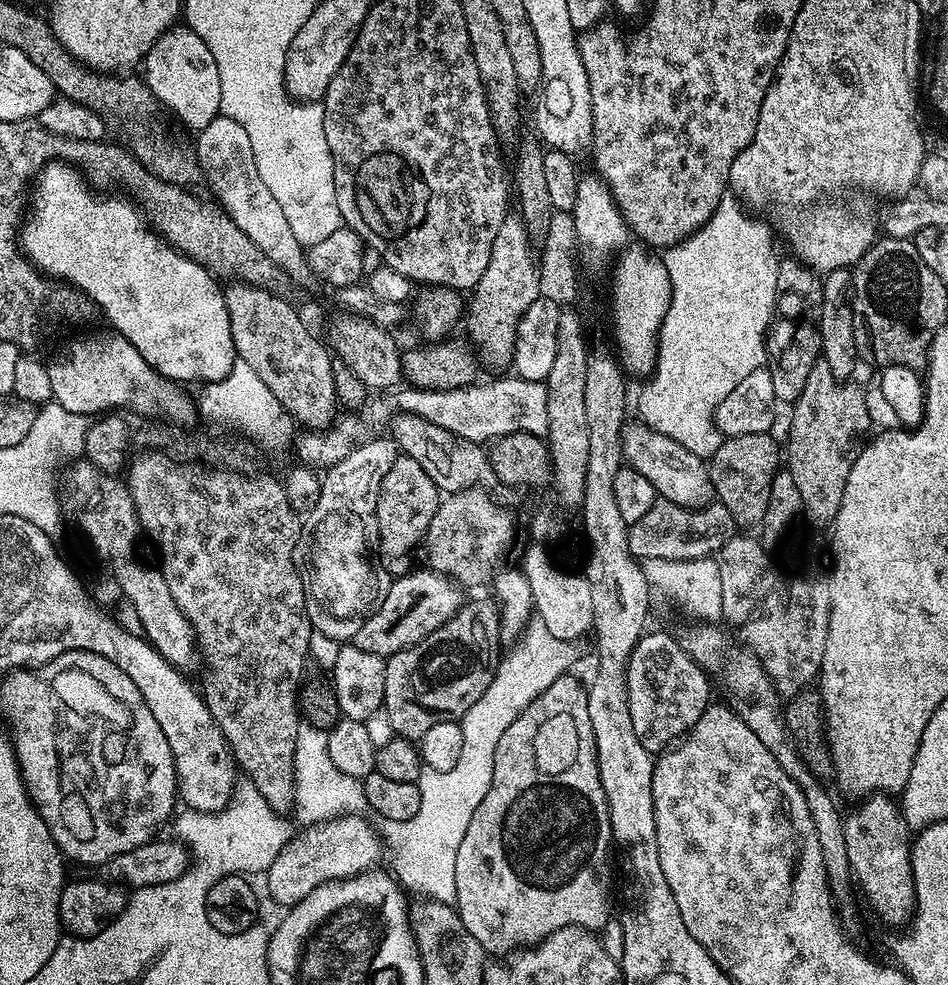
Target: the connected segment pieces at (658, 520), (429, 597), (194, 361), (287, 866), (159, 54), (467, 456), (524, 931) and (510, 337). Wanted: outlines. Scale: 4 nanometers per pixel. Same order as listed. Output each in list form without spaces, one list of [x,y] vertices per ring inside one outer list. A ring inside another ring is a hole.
[[[657,498],[650,506],[646,518],[628,529],[628,545],[637,558],[662,558],[663,560],[703,560],[719,553],[730,538],[737,535],[736,519],[719,502],[706,504],[702,508],[684,508],[663,498]]]
[[[413,570],[404,576],[395,577],[378,610],[374,610],[366,618],[366,622],[362,622],[354,642],[358,650],[366,650],[385,658],[393,656],[395,652],[401,652],[411,644],[422,642],[426,634],[445,624],[461,604],[465,603],[466,596],[462,593],[460,584],[451,576],[440,575],[431,570]]]
[[[60,158],[47,161],[31,185],[30,207],[18,233],[18,244],[24,255],[43,275],[60,279],[77,292],[83,292],[99,311],[100,308],[104,311],[105,318],[112,323],[109,325],[134,342],[138,354],[168,380],[200,380],[199,383],[205,385],[226,378],[238,357],[234,334],[230,334],[224,288],[216,285],[217,277],[197,260],[173,248],[131,199],[123,195],[95,196],[91,190],[77,165]]]
[[[359,813],[336,816],[334,819],[309,824],[300,830],[302,831],[300,834],[296,835],[295,833],[289,837],[278,857],[274,858],[274,862],[271,863],[265,873],[266,888],[271,898],[282,906],[281,908],[289,908],[301,901],[311,890],[327,881],[348,879],[373,869],[377,865],[375,862],[381,852],[382,854],[384,852],[384,843],[375,825],[371,825],[365,818],[365,815]]]
[[[173,26],[163,32],[144,55],[143,68],[142,79],[148,83],[156,99],[167,109],[169,107],[188,127],[193,130],[205,128],[220,115],[222,78],[218,78],[218,62],[214,62],[210,46],[206,46],[192,28]]]
[[[397,412],[390,421],[390,436],[396,441],[397,449],[403,455],[414,458],[426,474],[436,483],[441,493],[449,494],[467,488],[487,485],[492,476],[492,466],[488,462],[488,452],[470,438],[462,438],[426,418],[409,412]]]
[[[565,674],[559,676],[550,686],[546,686],[546,690],[542,694],[538,694],[538,698],[534,698],[534,702],[530,702],[530,706],[526,706],[526,710],[522,710],[522,714],[518,718],[514,718],[514,722],[510,722],[510,726],[506,726],[502,738],[498,738],[498,750],[494,754],[494,778],[492,779],[492,785],[490,786],[490,790],[486,790],[486,798],[482,798],[482,802],[478,802],[478,810],[474,810],[474,814],[470,818],[470,826],[466,826],[466,834],[462,838],[462,846],[458,846],[458,862],[454,862],[454,886],[456,887],[456,903],[454,907],[459,912],[462,922],[466,924],[466,928],[474,934],[474,938],[481,943],[488,954],[493,954],[493,952],[501,952],[501,954],[515,952],[518,948],[531,946],[539,942],[539,940],[546,939],[554,930],[562,930],[566,926],[576,926],[577,928],[587,928],[589,930],[607,929],[610,924],[608,915],[612,912],[612,860],[608,857],[611,852],[614,852],[614,841],[612,838],[612,827],[610,826],[610,810],[606,802],[606,794],[602,790],[602,782],[600,781],[598,758],[596,757],[596,746],[594,744],[594,726],[590,724],[588,690],[583,683],[580,685],[572,677],[572,674]]]
[[[523,215],[505,216],[502,226],[498,226],[498,235],[490,250],[490,262],[486,262],[486,274],[482,274],[470,292],[470,303],[466,308],[467,339],[474,345],[479,359],[496,368],[503,364],[504,367],[511,365],[516,331],[522,314],[530,310],[530,302],[541,296],[538,252],[532,249],[532,245],[534,240],[528,235]]]

